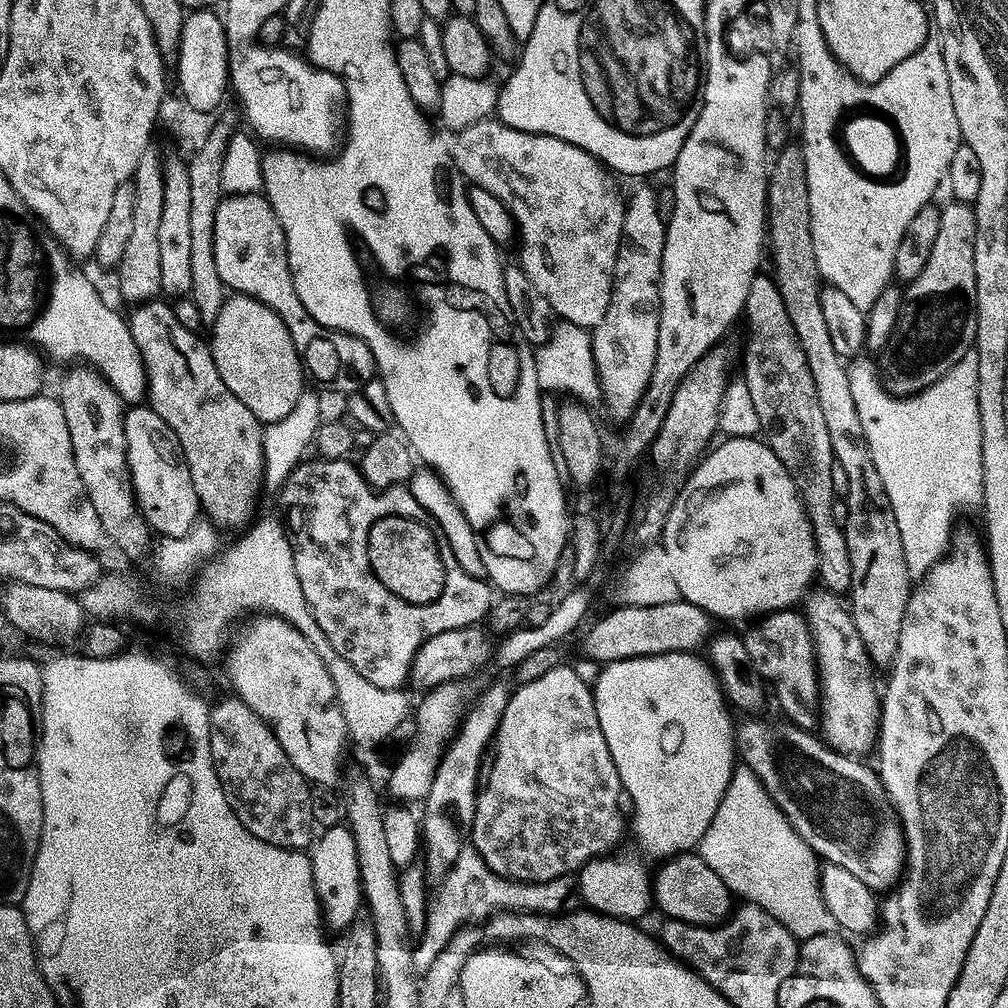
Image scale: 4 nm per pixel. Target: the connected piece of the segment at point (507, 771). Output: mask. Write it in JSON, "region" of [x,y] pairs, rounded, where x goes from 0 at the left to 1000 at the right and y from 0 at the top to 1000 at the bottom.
{"region":[[[558,657],[552,663],[542,665],[542,669],[538,669],[536,673],[530,673],[530,677],[517,678],[505,692],[505,699],[494,716],[494,722],[479,751],[479,758],[476,759],[475,777],[472,780],[472,803],[466,826],[467,840],[472,842],[472,846],[480,852],[482,859],[486,859],[486,863],[496,869],[503,869],[506,873],[542,875],[555,869],[563,869],[574,863],[582,853],[606,846],[607,840],[614,835],[615,828],[621,825],[621,812],[613,804],[613,788],[616,781],[615,769],[609,760],[605,740],[601,740],[601,728],[597,728],[597,720],[593,716],[588,684],[584,676],[582,679],[569,664],[563,663],[563,658]]]}

